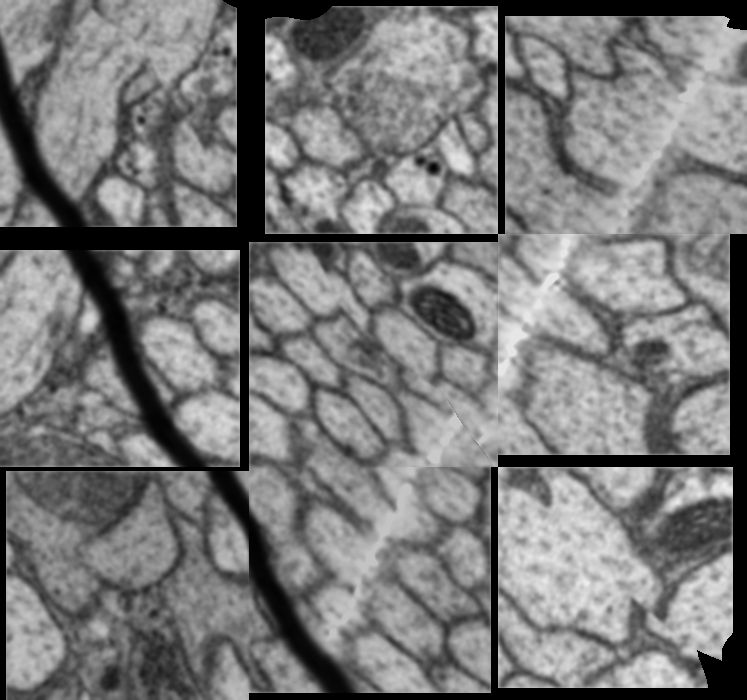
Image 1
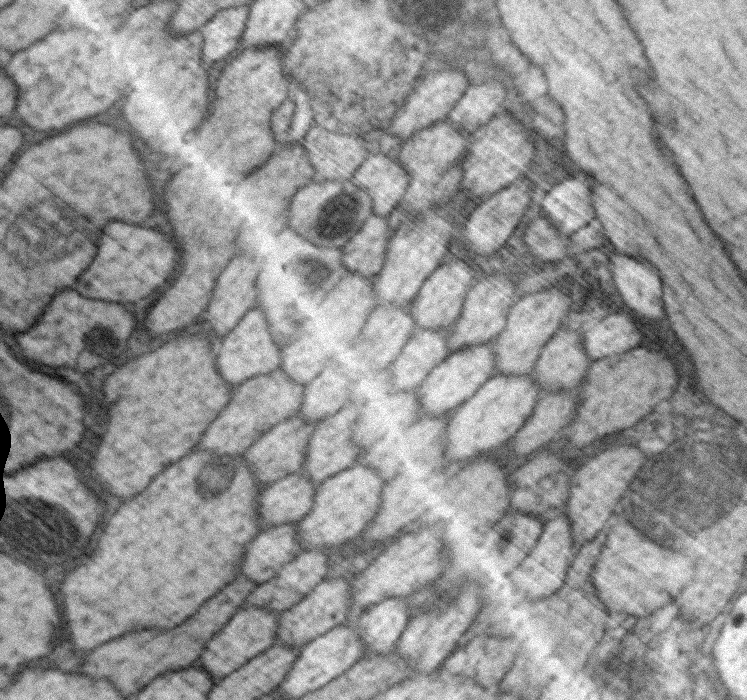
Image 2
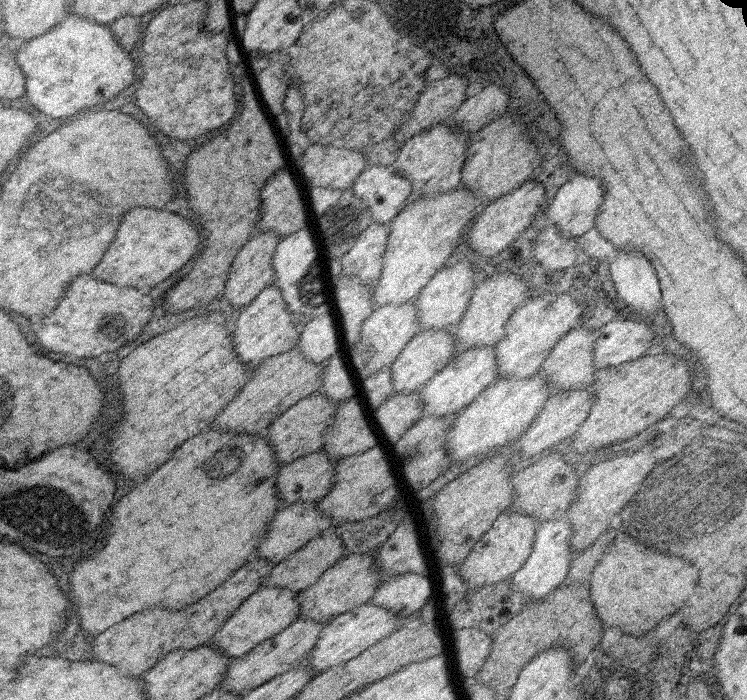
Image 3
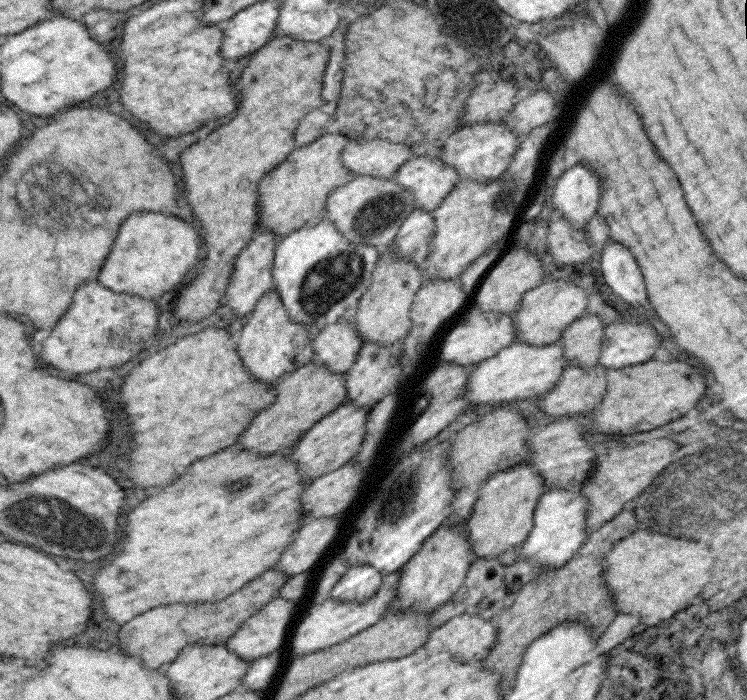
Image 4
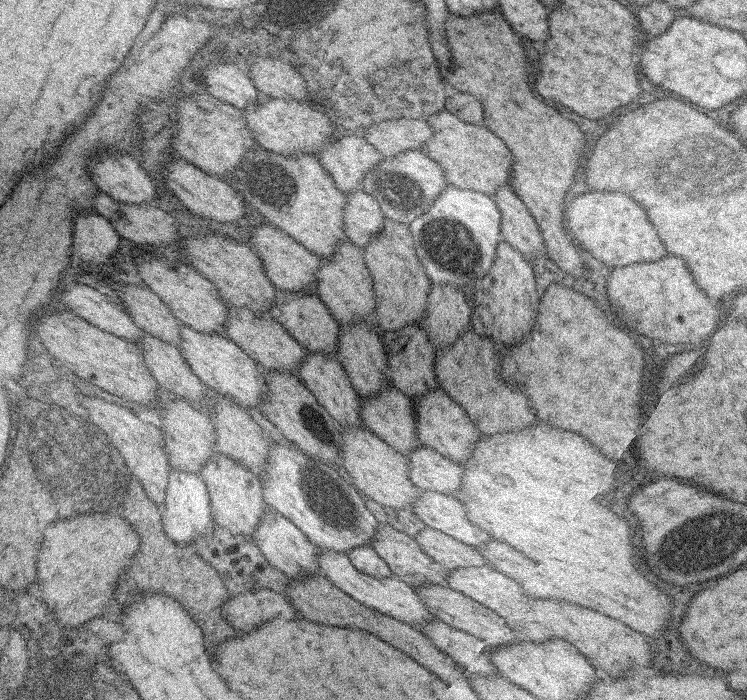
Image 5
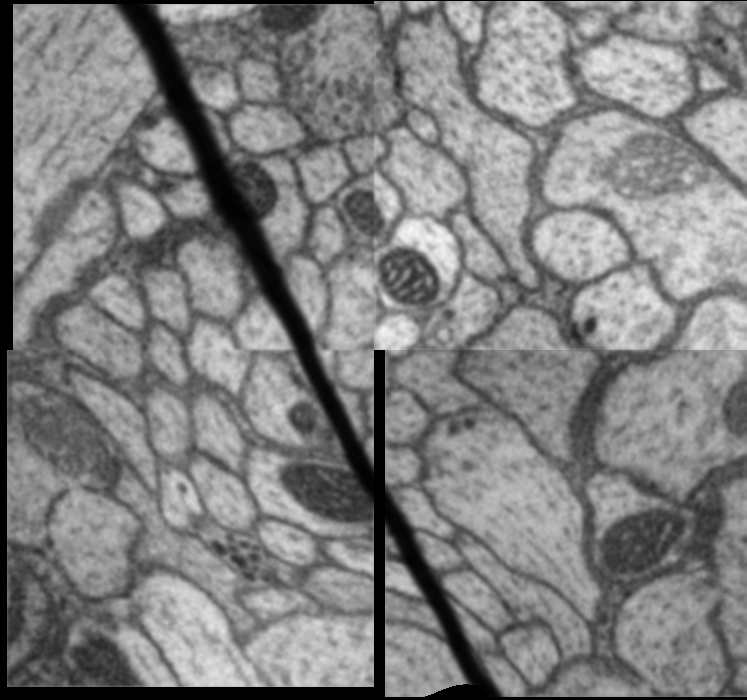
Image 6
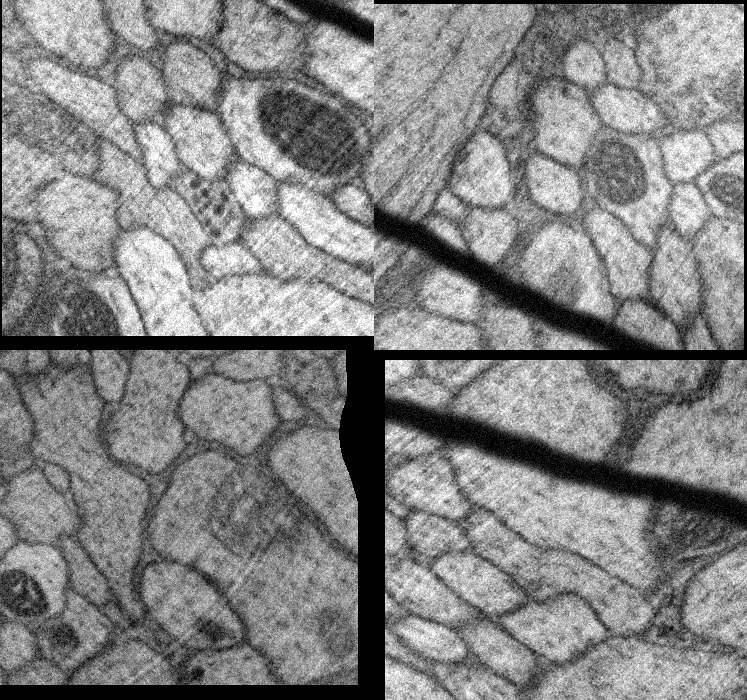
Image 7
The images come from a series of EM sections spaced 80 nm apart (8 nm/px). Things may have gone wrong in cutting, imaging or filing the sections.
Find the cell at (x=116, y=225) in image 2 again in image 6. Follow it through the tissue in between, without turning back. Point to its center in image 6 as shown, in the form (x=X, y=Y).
(x=576, y=244)

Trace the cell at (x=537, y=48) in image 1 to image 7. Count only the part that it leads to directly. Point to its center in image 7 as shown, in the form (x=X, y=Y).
(x=110, y=374)

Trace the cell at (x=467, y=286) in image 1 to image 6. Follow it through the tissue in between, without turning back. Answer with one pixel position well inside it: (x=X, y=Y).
(x=418, y=269)

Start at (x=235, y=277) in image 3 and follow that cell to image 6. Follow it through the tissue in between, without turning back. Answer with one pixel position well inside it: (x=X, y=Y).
(x=480, y=257)

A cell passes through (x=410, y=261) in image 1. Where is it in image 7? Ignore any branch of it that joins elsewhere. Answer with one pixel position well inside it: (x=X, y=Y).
(x=735, y=188)

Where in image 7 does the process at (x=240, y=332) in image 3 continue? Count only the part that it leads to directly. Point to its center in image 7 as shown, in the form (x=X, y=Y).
(x=81, y=629)

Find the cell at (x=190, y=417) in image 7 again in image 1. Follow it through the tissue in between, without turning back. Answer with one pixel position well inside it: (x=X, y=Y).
(x=734, y=126)

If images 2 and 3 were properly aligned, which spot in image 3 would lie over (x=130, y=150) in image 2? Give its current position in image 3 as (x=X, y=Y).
(x=136, y=136)

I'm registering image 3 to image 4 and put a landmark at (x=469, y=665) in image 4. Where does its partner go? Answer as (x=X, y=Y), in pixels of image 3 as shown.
(x=473, y=670)

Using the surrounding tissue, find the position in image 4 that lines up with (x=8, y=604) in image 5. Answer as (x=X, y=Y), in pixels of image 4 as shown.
(x=734, y=605)

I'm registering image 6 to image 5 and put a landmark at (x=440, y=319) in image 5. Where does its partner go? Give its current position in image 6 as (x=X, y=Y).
(x=393, y=346)

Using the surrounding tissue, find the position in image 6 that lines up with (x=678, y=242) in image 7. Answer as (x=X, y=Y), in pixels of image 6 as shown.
(x=302, y=255)

